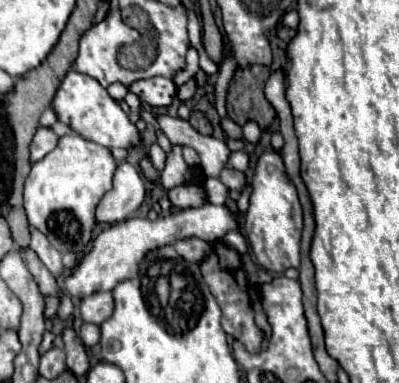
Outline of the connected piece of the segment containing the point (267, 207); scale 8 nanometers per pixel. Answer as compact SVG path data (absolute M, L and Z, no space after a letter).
M265 151L259 157L251 187L253 193L245 217L245 233L253 253L257 255L257 261L267 271L275 273L283 273L289 267L299 267L299 241L303 229L303 215L295 185L289 181L281 155L277 151Z

